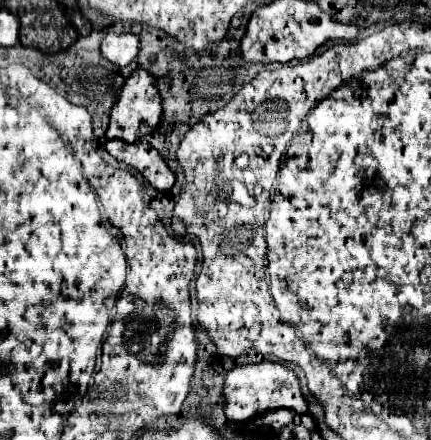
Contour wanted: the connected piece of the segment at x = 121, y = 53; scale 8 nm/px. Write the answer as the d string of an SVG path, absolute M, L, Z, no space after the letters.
M107 33L101 45L101 53L111 63L127 67L139 55L139 37L133 33Z

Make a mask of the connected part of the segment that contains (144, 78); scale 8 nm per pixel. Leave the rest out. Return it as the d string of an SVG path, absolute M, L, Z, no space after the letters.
M137 69L127 79L123 93L119 93L119 101L115 103L115 107L111 111L111 123L109 123L105 135L107 135L107 139L123 139L127 143L135 143L159 127L161 115L163 115L163 101L161 101L155 77L145 69Z

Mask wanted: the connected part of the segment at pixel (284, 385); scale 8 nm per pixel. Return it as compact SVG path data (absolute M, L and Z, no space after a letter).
M263 361L257 365L245 365L237 367L231 373L227 373L225 379L225 415L229 421L247 421L251 417L257 417L265 411L275 409L291 409L295 413L307 413L309 403L305 401L299 381L295 373L285 367L283 363Z

